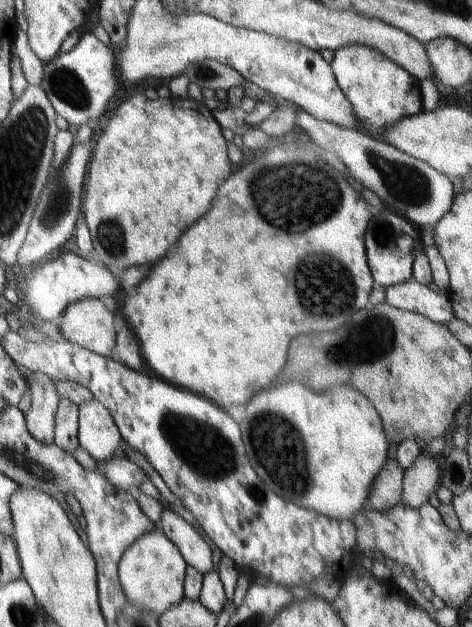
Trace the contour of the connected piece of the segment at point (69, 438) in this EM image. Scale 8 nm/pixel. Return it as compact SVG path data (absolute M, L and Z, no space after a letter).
M61 398L55 416L54 443L69 453L80 446L78 442L78 405L69 398Z

